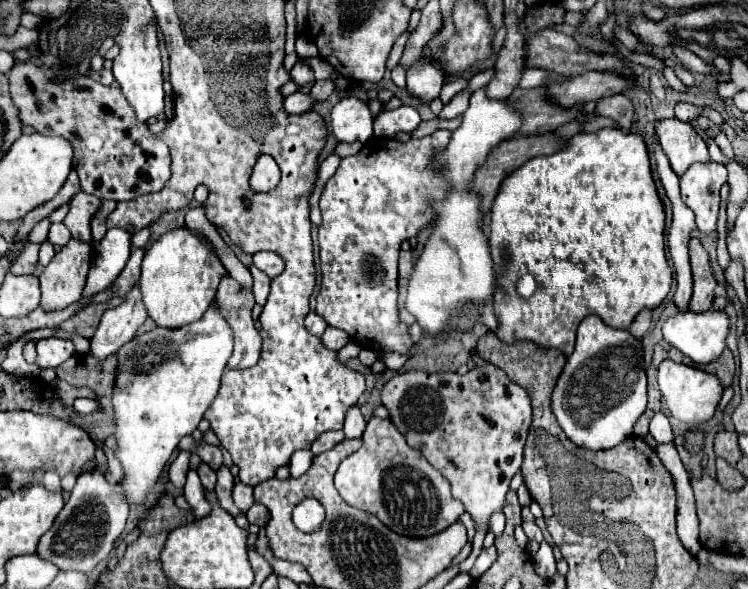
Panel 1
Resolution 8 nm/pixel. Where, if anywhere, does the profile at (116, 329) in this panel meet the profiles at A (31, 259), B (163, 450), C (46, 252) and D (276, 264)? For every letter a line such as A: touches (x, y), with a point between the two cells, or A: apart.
A: apart
B: touches (125, 343)
C: apart
D: apart

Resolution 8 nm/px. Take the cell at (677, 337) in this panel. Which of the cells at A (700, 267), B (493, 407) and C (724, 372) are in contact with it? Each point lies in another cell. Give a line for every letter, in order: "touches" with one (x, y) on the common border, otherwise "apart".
A: touches (698, 312)
B: apart
C: touches (714, 359)

